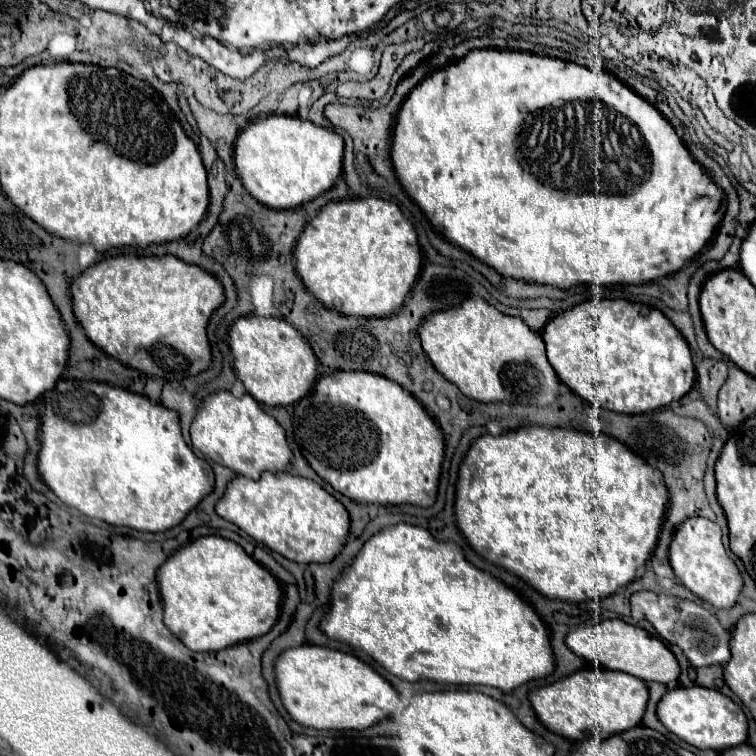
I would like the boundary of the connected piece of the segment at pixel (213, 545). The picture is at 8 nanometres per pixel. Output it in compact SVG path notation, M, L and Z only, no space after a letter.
M200 536L176 550L158 568L164 604L164 624L190 650L222 650L262 636L278 620L280 582L248 556L236 542L220 536Z

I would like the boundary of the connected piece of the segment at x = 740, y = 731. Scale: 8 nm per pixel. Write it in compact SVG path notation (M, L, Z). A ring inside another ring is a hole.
M704 686L668 690L658 702L656 716L672 734L702 750L712 748L720 752L730 746L738 746L746 742L746 734L748 734L748 722L742 708L734 704L728 696L720 694L718 690Z

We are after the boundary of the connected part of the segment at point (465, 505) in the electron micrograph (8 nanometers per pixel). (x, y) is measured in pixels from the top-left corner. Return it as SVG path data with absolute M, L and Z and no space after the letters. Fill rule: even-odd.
M522 426L510 432L504 432L500 436L484 434L476 438L466 454L466 458L460 464L458 470L458 484L456 484L456 498L454 498L454 512L456 512L456 524L466 542L472 546L472 550L488 560L490 564L502 566L526 584L530 584L536 592L540 592L548 600L564 600L564 602L586 602L589 600L601 600L614 594L618 588L626 586L636 578L638 568L646 564L650 558L650 552L656 546L658 532L662 526L662 518L666 512L668 494L664 488L664 480L656 468L646 464L642 458L632 454L624 444L618 444L612 436L606 434L594 434L594 432L576 432L566 428L542 428L542 426Z

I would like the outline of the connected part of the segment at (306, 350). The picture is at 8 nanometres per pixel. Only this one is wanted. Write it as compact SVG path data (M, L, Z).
M242 316L228 330L228 348L234 358L234 372L246 392L260 404L288 406L304 398L316 382L316 356L292 324L282 318Z

